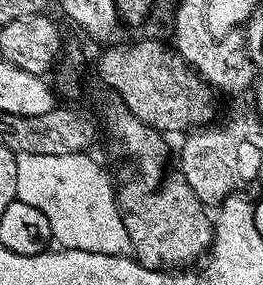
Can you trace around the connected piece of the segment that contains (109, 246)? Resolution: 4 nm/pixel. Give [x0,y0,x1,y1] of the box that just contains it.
[16,152,131,257]

